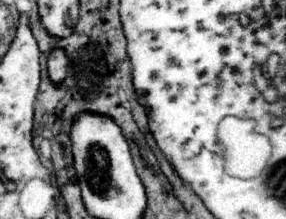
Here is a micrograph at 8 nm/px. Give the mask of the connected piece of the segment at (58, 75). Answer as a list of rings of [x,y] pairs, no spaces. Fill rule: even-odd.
[[[56,47],[56,51],[50,51],[50,55],[48,55],[48,73],[50,73],[50,79],[54,83],[64,81],[66,65],[68,65],[68,57],[64,55],[64,51],[60,51],[60,47]]]

